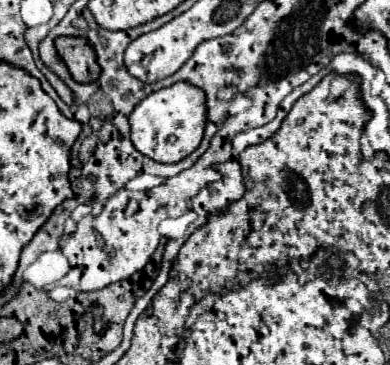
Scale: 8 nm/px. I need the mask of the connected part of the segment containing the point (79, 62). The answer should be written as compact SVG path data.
M60 36L54 40L56 52L62 58L62 62L68 66L72 78L80 84L90 84L98 80L100 66L96 62L94 50L84 38L70 38Z

